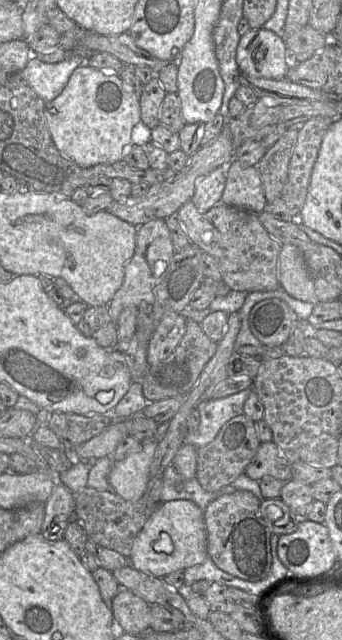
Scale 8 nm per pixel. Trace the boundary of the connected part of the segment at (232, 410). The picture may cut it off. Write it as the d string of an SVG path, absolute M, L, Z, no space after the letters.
M252 387L224 398L209 399L201 403L198 406L199 428L194 433L187 433L184 443L201 448L213 441L229 420L244 414L243 406L251 392Z

